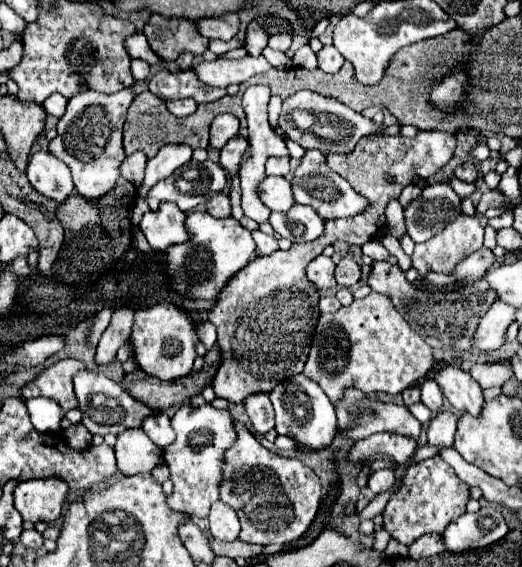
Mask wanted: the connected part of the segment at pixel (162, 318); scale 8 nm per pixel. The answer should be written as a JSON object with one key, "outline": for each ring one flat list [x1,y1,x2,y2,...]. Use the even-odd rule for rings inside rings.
{"outline":[[161,301,161,303,153,303,147,305,143,309,135,311,135,323,131,327,131,335,127,339,133,347,133,359,139,365,139,369,143,369,147,375,157,377,157,379,179,379,191,373,193,369,193,361,197,357,195,347,199,343,197,337,197,323,193,321,191,313]]}

